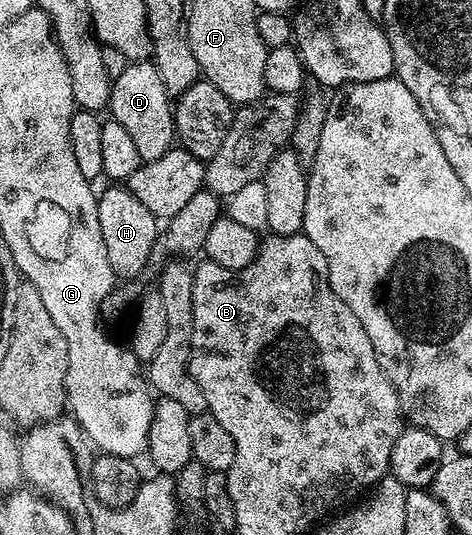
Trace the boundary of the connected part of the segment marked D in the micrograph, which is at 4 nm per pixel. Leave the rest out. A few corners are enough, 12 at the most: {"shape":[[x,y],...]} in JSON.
{"shape":[[150,60],[110,85],[109,119],[142,161],[175,147],[174,110]]}

